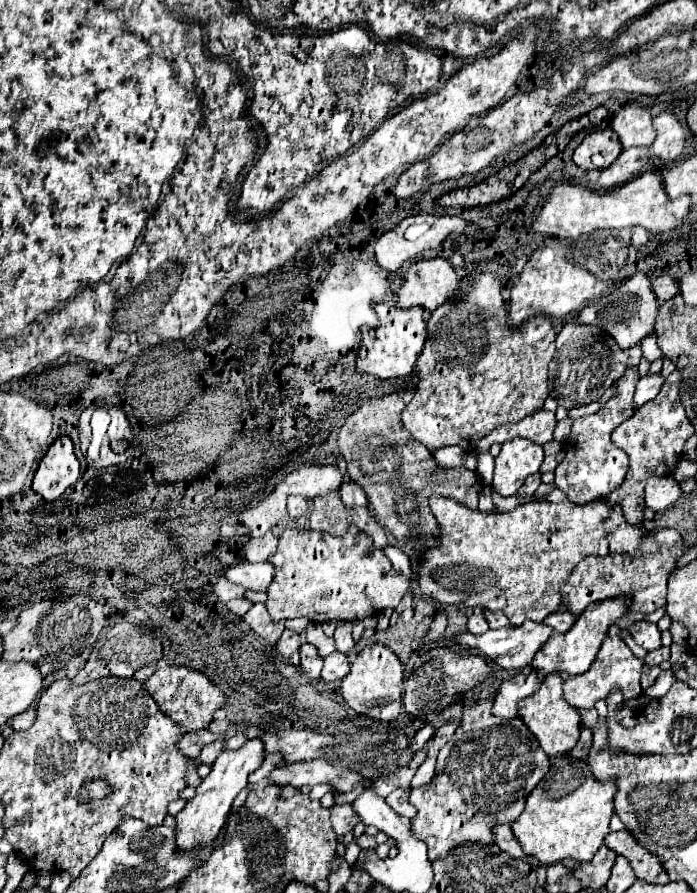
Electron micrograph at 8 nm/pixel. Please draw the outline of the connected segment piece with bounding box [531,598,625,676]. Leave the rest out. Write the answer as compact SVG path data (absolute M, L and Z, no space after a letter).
M613 598L613 600L601 600L595 604L589 604L583 614L577 618L577 622L571 626L569 632L553 632L549 640L535 652L531 666L539 670L543 676L551 672L567 672L567 674L583 674L593 664L593 658L597 656L597 650L601 642L605 640L607 628L625 614L625 598Z

